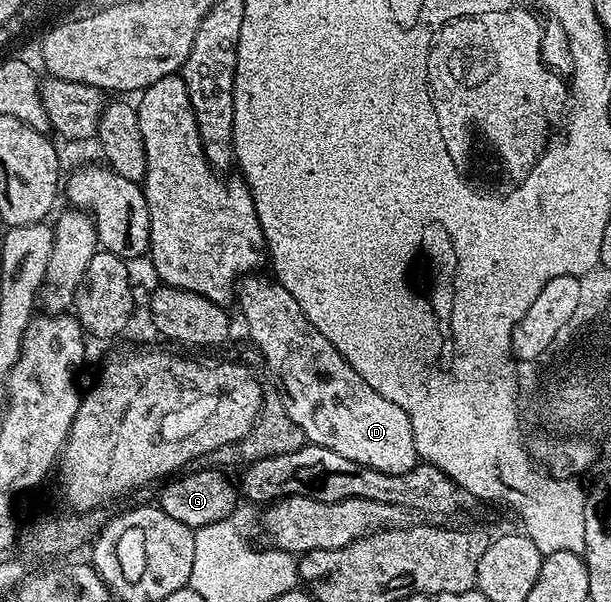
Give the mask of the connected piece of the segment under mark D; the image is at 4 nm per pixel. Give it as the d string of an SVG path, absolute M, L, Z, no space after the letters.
M251 273L241 280L236 287L236 303L242 306L242 319L246 322L249 342L268 355L270 363L282 373L292 401L294 419L304 425L310 435L309 444L331 449L348 457L348 461L356 461L360 465L368 465L380 473L395 475L408 473L419 463L416 453L416 441L412 437L412 421L408 421L408 413L392 404L386 397L372 389L368 382L356 373L356 369L326 337L312 325L310 318L300 309L296 297L284 289L284 285L269 274Z

